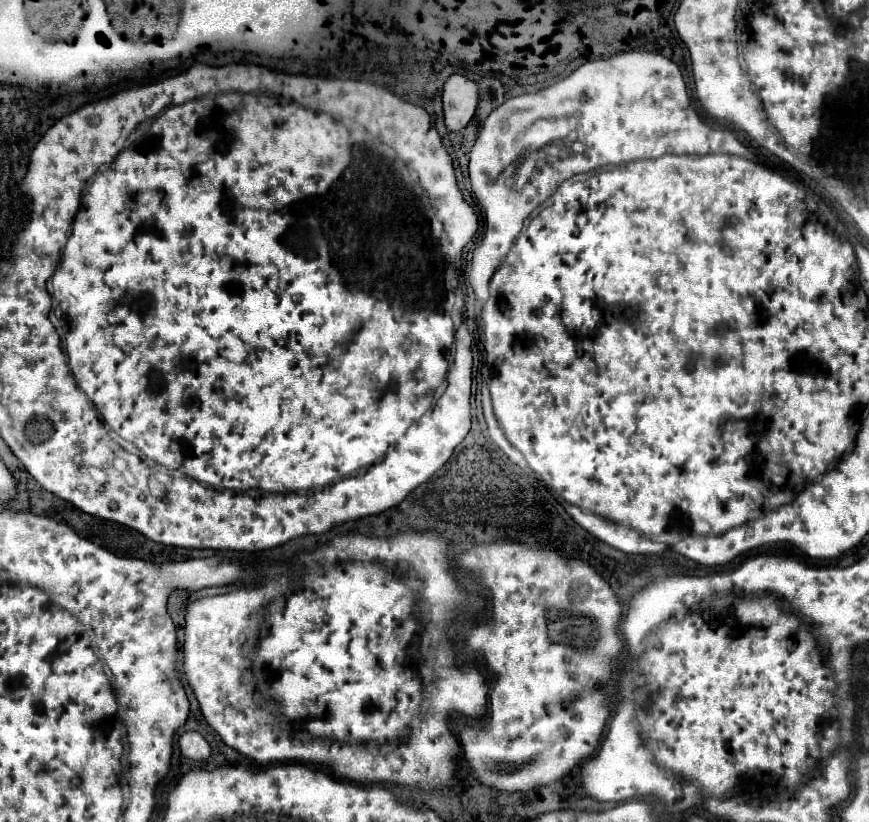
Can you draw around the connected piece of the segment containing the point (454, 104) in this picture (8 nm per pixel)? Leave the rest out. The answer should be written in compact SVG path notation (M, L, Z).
M452 74L444 84L442 100L448 132L460 132L474 116L478 104L478 86L462 74Z

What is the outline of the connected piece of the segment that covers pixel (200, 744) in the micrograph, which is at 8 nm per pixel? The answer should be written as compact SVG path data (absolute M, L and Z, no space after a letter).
M184 732L184 734L180 734L178 744L180 744L182 754L184 754L188 760L204 762L204 760L208 760L210 754L212 754L210 744L208 744L208 742L202 738L202 734L198 734L198 732Z

